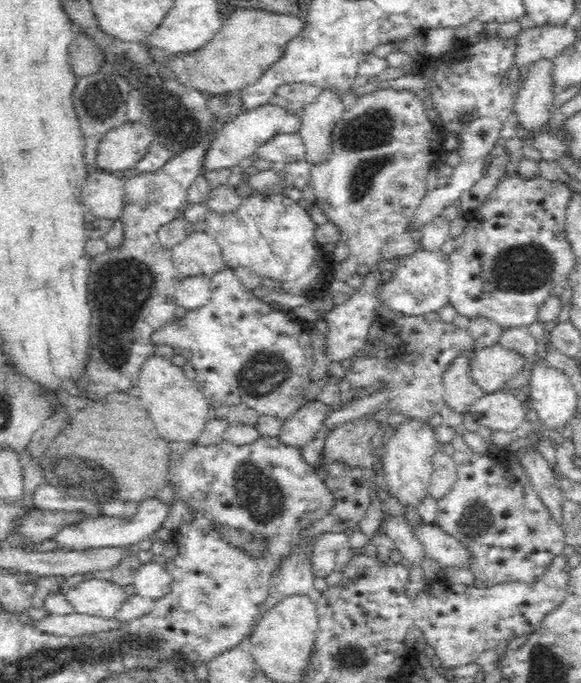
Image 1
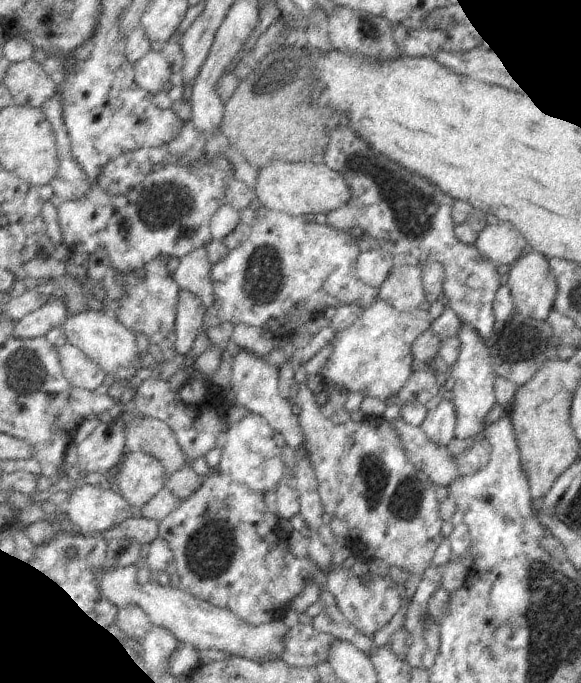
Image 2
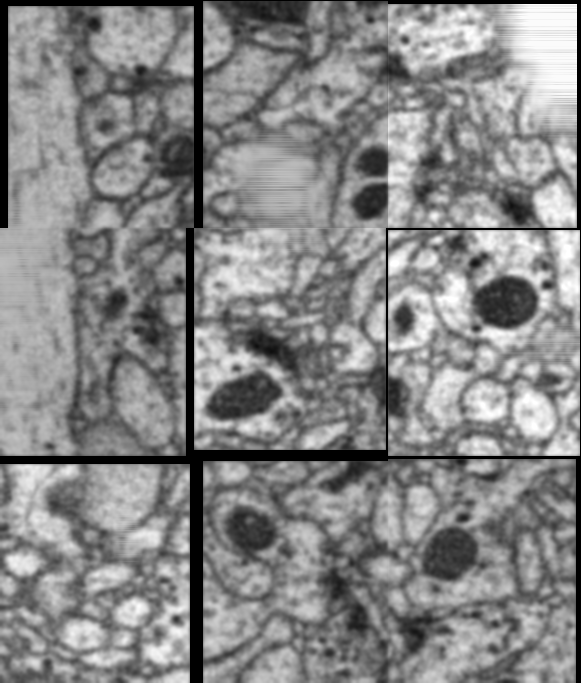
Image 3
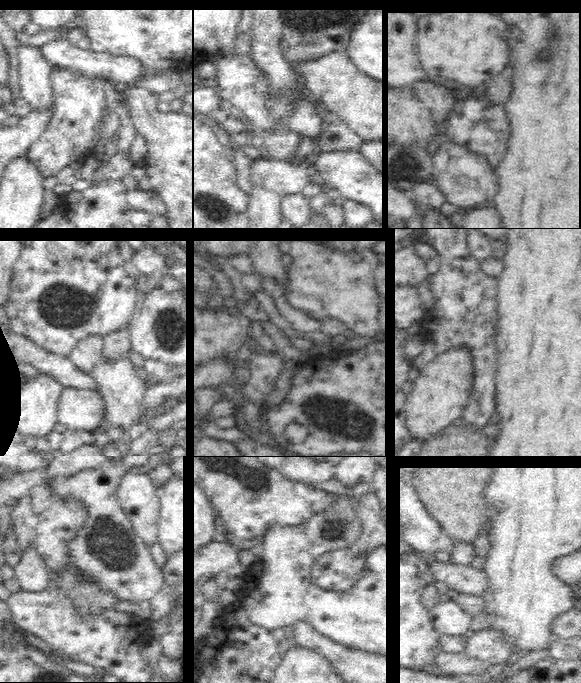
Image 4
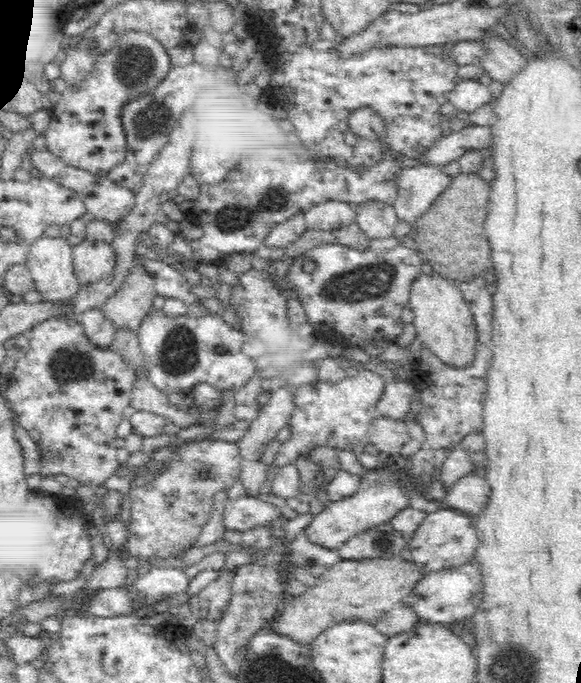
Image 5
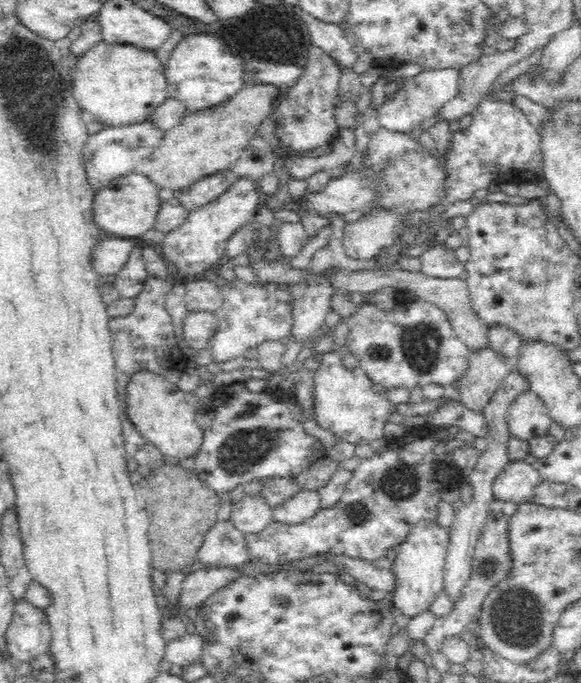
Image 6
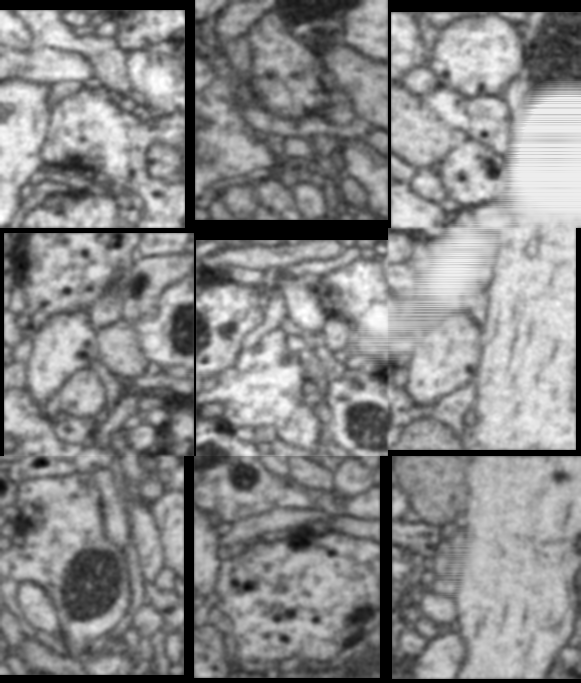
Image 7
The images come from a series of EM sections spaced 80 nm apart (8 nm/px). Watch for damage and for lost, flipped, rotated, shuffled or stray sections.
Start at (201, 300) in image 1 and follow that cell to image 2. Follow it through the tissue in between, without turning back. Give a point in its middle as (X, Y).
(371, 266)

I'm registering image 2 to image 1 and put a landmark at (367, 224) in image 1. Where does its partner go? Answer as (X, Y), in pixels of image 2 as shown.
(331, 445)

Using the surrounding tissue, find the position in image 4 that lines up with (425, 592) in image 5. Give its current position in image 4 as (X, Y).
(452, 123)

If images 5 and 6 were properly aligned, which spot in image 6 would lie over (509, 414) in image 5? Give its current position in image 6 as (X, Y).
(88, 343)

